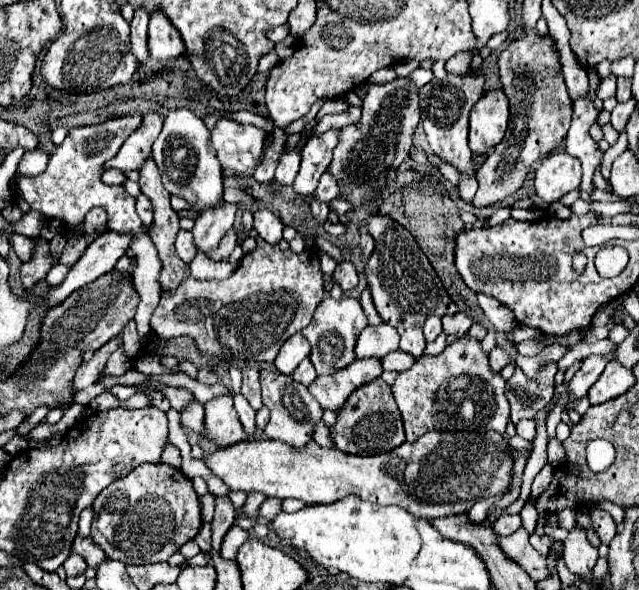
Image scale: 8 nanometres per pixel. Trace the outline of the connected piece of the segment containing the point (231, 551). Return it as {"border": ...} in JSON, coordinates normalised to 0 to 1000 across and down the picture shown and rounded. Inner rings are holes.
{"border":[[[365,890],[365,897],[358,897],[358,903],[352,907],[352,917],[349,917],[349,927],[346,927],[346,944],[355,944],[355,947],[368,947],[371,941],[371,931],[390,914],[390,903],[371,890]]]}

